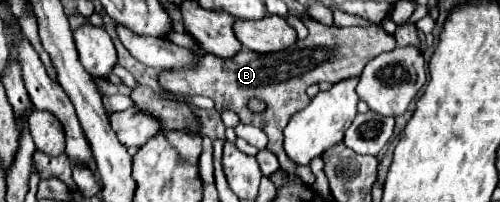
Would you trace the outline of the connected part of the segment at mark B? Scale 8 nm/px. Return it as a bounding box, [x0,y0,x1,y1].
[160,17,396,185]

